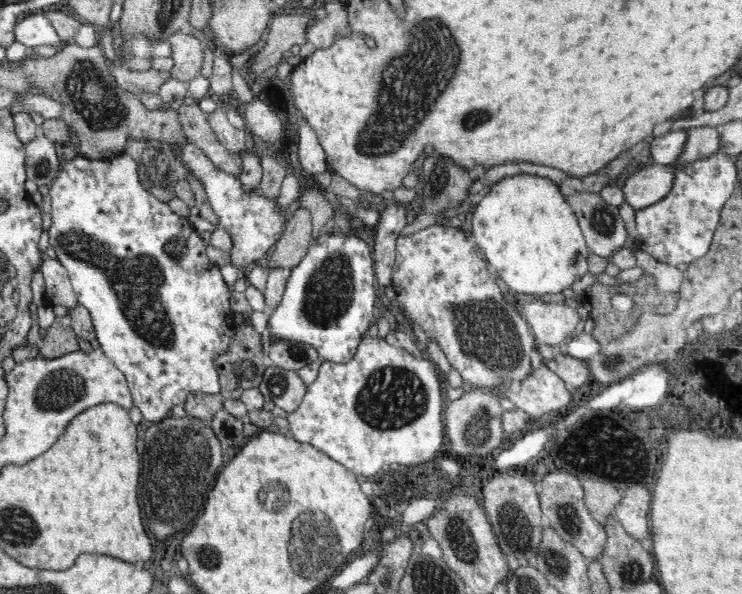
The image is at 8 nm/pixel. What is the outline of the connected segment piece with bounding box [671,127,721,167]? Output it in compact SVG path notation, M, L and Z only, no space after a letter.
M720 127L692 128L687 132L683 146L684 152L680 154L676 164L671 164L672 167L692 164L721 150L719 146Z

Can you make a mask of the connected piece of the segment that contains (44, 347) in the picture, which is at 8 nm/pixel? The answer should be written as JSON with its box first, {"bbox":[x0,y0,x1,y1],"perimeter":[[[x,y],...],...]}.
{"bbox":[38,315,78,357],"perimeter":[[[71,315],[57,316],[47,328],[43,342],[38,346],[42,357],[51,357],[64,351],[78,349],[77,334],[70,324]]]}

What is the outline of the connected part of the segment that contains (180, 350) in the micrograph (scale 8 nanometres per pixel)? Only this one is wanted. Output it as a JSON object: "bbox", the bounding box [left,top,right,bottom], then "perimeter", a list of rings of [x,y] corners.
{"bbox":[48,154,232,421],"perimeter":[[[118,154],[112,160],[91,160],[81,156],[61,163],[58,177],[49,184],[49,196],[52,207],[52,224],[48,228],[48,242],[55,252],[55,258],[66,268],[71,288],[77,296],[77,302],[84,305],[92,315],[92,325],[104,354],[126,375],[126,381],[133,398],[133,404],[140,409],[143,417],[153,421],[161,419],[176,404],[184,406],[188,393],[220,393],[218,371],[212,364],[216,352],[226,350],[226,344],[232,336],[232,308],[230,308],[230,290],[224,282],[221,269],[212,263],[206,255],[206,247],[200,240],[200,234],[194,231],[189,219],[180,217],[164,203],[154,197],[142,186],[138,175],[138,166],[132,156]]]}

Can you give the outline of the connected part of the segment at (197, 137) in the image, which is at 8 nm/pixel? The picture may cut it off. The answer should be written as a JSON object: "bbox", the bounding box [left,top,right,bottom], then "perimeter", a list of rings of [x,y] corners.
{"bbox":[179,106,245,177],"perimeter":[[[198,106],[182,108],[179,122],[184,132],[183,136],[206,155],[210,164],[232,177],[241,174],[245,152],[233,156],[230,150],[226,151],[224,145],[220,144],[216,132],[210,127],[207,114],[201,112]]]}

